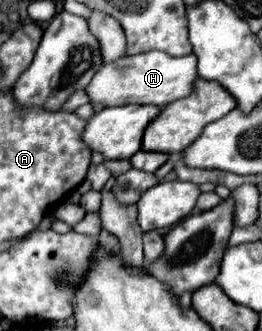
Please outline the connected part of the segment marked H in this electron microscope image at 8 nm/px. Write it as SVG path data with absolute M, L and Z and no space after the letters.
M151 50L103 64L103 68L93 76L91 84L85 88L85 92L91 104L103 104L103 106L153 104L163 108L183 96L189 96L195 78L197 78L197 60L193 54L173 58L163 52Z

